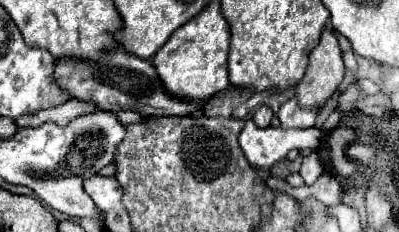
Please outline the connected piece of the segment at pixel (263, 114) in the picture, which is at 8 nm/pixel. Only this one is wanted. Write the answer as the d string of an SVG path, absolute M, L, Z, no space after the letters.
M260 106L258 110L256 110L256 114L254 114L254 122L256 124L260 124L260 128L266 128L266 126L270 126L270 120L274 118L274 112L270 110L270 106Z

